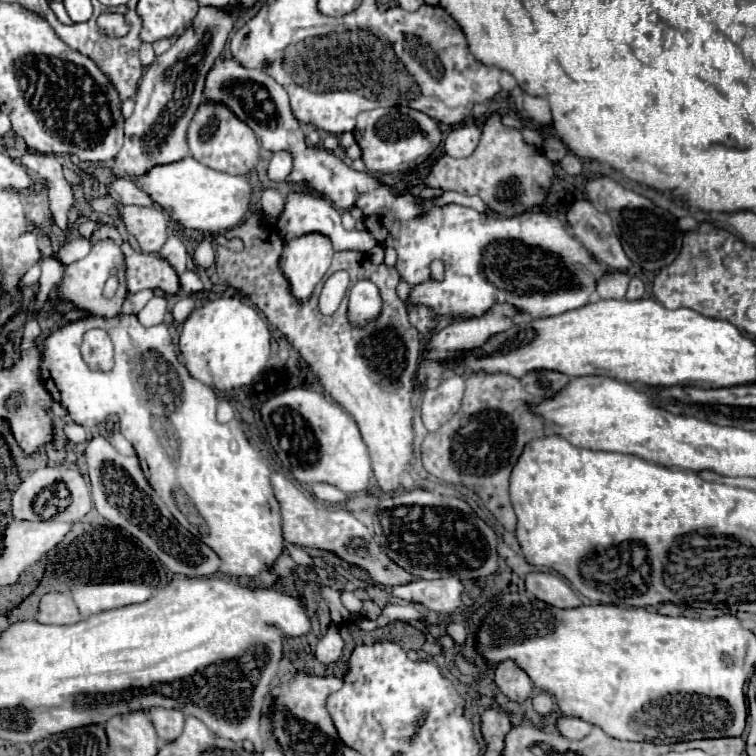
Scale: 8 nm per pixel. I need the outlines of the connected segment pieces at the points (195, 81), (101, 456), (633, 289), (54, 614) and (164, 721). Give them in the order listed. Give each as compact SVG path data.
M200 5L192 25L176 39L176 43L156 57L156 61L144 71L138 93L134 97L134 113L124 125L124 147L116 155L114 175L136 181L138 175L146 173L156 163L180 161L188 155L186 129L188 123L204 101L204 79L220 57L230 31L242 17L244 7L238 5L234 11L222 11L216 7Z
M96 437L88 441L86 459L88 475L92 481L92 499L102 517L126 529L132 537L136 537L142 545L156 553L162 565L172 573L186 577L208 577L220 569L220 557L206 543L202 543L188 529L184 529L148 485L136 457L122 457L110 445L110 441L106 441L106 437Z
M634 277L634 279L630 281L630 285L628 285L626 299L628 299L628 301L636 301L636 299L642 299L642 297L644 297L644 283L642 283L638 277Z
M54 591L54 593L46 593L40 599L36 619L48 625L70 625L70 623L78 623L82 615L78 613L78 607L74 605L74 599L70 595Z
M152 707L148 711L150 721L160 737L160 741L174 741L182 733L184 727L184 715L178 709L164 709L164 707Z

